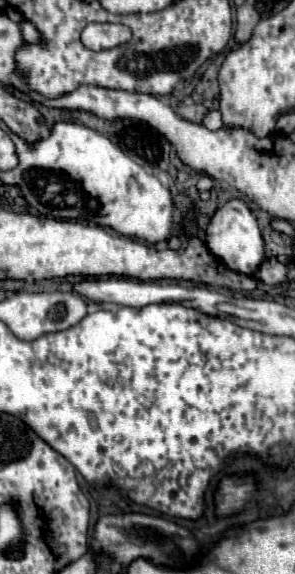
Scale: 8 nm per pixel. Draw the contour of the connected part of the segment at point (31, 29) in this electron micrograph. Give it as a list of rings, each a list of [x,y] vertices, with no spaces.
[[[23,22],[21,28],[23,28],[23,38],[25,38],[29,44],[39,44],[39,42],[43,40],[41,34],[39,34],[39,30],[37,30],[31,22]]]

